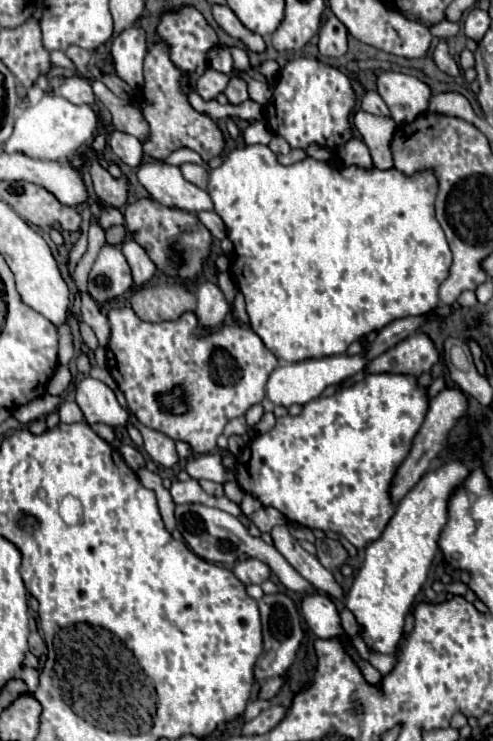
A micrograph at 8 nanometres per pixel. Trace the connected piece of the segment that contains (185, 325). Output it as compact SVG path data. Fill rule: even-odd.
M131 308L109 312L111 338L107 344L107 370L127 398L131 412L137 420L163 432L173 440L191 444L195 454L209 454L217 450L217 436L223 432L231 418L243 416L253 404L265 396L265 384L277 366L277 358L265 348L263 340L249 328L225 324L205 338L197 338L197 318L185 312L177 322L143 322ZM181 386L189 412L173 416L161 410L157 394Z

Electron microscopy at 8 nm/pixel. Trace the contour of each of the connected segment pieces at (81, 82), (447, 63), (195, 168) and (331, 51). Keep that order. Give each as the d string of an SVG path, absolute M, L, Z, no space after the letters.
M75 76L75 78L63 78L61 84L55 84L53 86L53 92L67 98L69 102L77 104L77 106L83 106L83 104L89 104L89 106L95 106L95 94L89 86L89 82L81 76Z
M445 38L437 44L435 64L437 64L443 72L447 72L447 74L451 74L451 76L459 76L459 66L457 66L455 60L451 58L451 54L449 54L449 44L447 44Z
M183 164L183 176L187 182L199 186L199 188L207 188L207 182L209 182L209 172L199 166L199 164Z
M333 14L327 16L321 26L319 52L327 58L339 58L347 52L347 30Z

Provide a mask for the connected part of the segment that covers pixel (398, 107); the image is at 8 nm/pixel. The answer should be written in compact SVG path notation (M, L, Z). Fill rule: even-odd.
M383 72L377 78L377 92L389 106L391 118L397 126L421 116L431 98L431 88L425 82L401 72Z

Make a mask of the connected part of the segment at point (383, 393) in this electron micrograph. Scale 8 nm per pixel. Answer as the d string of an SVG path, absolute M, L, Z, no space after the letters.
M369 374L369 376L365 376L363 382L339 390L335 396L315 398L313 402L307 402L303 406L303 412L297 416L287 414L287 416L277 418L277 424L273 430L269 430L267 434L255 436L253 442L247 444L245 450L237 456L237 466L235 466L237 482L245 492L259 498L263 506L277 508L287 520L297 522L297 524L307 526L307 528L333 530L333 532L345 536L355 548L365 548L369 542L373 542L381 536L381 530L387 526L389 518L393 516L393 506L389 506L389 478L393 478L393 470L397 470L397 462L401 462L401 458L405 458L405 454L409 454L409 446L413 442L413 436L421 428L421 422L427 414L427 404L429 404L427 388L417 386L417 378L409 378L405 374Z

